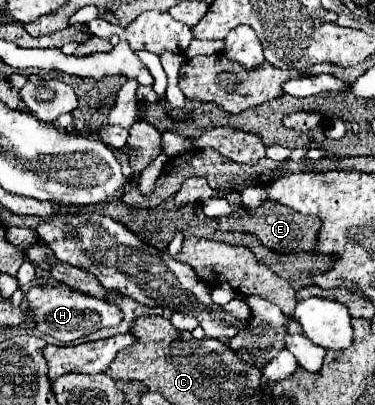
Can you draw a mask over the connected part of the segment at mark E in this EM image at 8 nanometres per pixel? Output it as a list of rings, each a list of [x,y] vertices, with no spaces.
[[[267,200],[265,204],[257,208],[245,208],[241,206],[237,212],[229,216],[217,218],[219,230],[237,230],[237,232],[249,232],[259,238],[263,246],[277,254],[289,254],[289,252],[311,252],[317,246],[317,232],[321,228],[321,220],[317,216],[303,216],[287,206],[281,206],[277,202]]]

